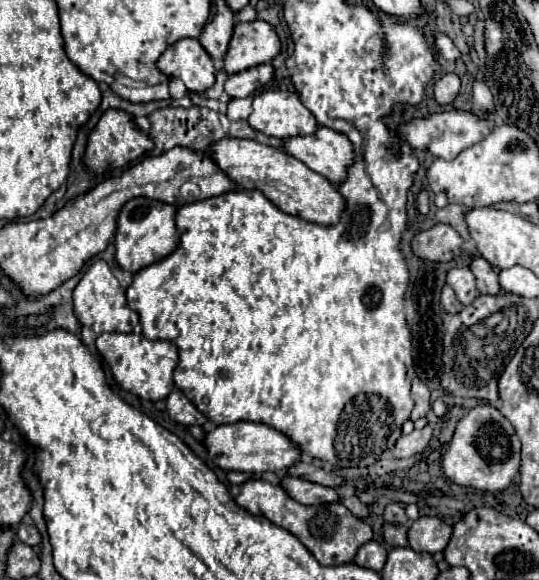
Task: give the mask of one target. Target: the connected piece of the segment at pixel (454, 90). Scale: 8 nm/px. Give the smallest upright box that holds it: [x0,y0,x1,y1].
[434,73,460,107]

